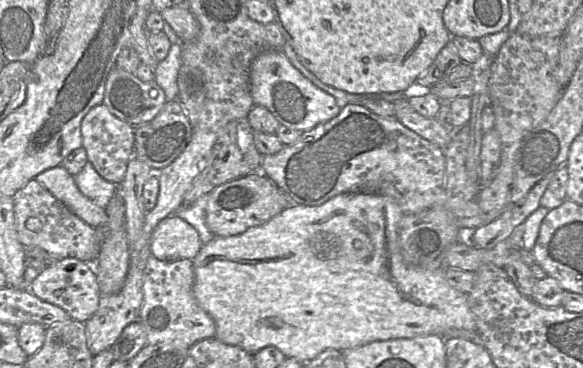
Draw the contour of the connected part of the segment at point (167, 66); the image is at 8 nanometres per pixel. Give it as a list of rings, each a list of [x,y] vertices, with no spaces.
[[[171,44],[167,56],[154,68],[154,80],[164,91],[167,100],[178,98],[177,75],[182,65],[182,46]]]

